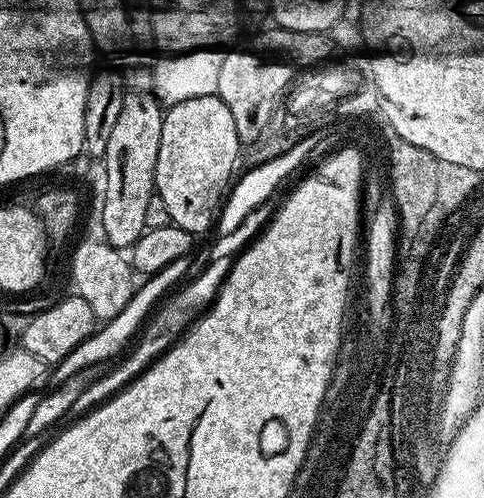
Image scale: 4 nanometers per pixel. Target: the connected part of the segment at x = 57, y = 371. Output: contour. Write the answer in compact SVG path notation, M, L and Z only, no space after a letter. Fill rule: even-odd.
M183 258L179 261L171 261L171 265L167 265L167 269L163 269L159 273L148 276L148 278L142 282L145 284L143 284L142 287L140 284L140 286L134 290L131 301L127 301L127 305L123 305L123 313L119 313L114 319L104 320L104 322L94 330L93 334L87 337L87 341L75 345L75 349L71 349L71 353L67 353L67 357L63 357L63 361L59 361L52 368L52 382L59 385L63 381L75 377L75 373L79 373L83 369L97 367L98 365L102 365L101 363L107 362L108 359L114 358L113 360L116 360L118 356L130 346L134 336L142 330L143 324L150 318L154 308L156 308L158 304L160 304L162 300L190 274L189 262L190 260L188 258Z

